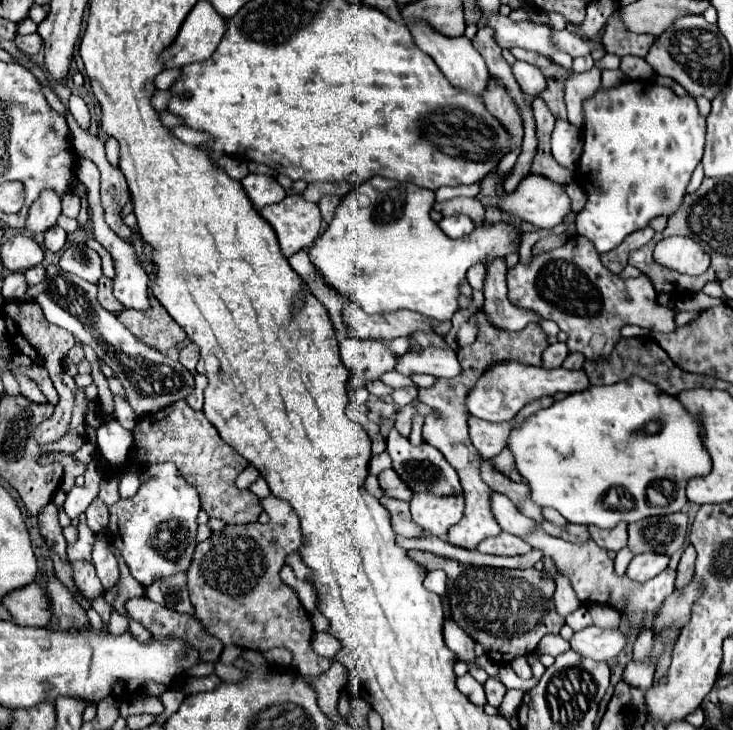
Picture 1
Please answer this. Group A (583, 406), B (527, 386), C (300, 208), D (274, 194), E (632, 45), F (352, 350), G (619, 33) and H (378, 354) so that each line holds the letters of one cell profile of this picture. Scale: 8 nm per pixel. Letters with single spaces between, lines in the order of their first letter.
A
B
C
D
E G
F H

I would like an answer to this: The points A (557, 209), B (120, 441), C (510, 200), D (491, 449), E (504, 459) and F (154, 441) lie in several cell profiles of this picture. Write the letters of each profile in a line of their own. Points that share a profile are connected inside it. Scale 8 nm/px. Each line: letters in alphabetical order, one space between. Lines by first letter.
A C
B
D
E
F

